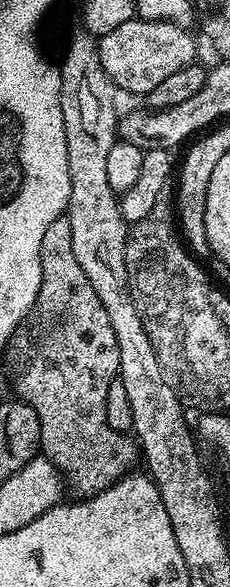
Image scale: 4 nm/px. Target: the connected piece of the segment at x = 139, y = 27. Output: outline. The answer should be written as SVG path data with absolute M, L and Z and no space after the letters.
M137 16L129 20L129 24L120 24L113 28L113 32L98 39L101 66L109 72L120 91L128 90L131 94L146 96L157 88L157 84L161 84L161 80L173 76L173 72L181 72L181 68L196 61L195 38L191 33L185 26Z

